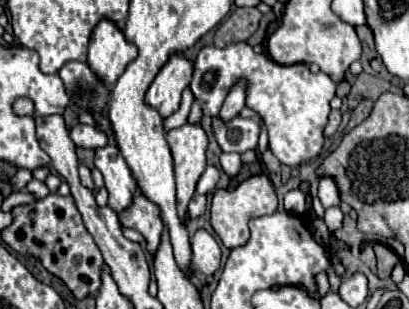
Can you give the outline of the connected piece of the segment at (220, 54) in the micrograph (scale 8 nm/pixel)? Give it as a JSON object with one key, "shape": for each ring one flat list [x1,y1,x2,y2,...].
{"shape":[[233,43,225,49,219,47,203,47,199,51,199,67,195,67,195,77,191,81,191,91,193,97,197,101,201,101,201,109,205,115,217,115,225,95,229,91,229,87,237,81,237,79,247,79,249,81,249,89,247,89,247,107,251,107,263,121,268,132,268,148,273,151,273,155,285,163,285,165,299,165,303,161,315,159,321,153,323,147,323,129,327,125,327,115,331,111,329,101,335,97,335,89,337,85,333,85,333,81,325,75,325,73,317,73,313,75,309,71,309,67,305,63,297,63,297,65,279,65,273,59,269,59,267,55,255,53,247,43]]}

